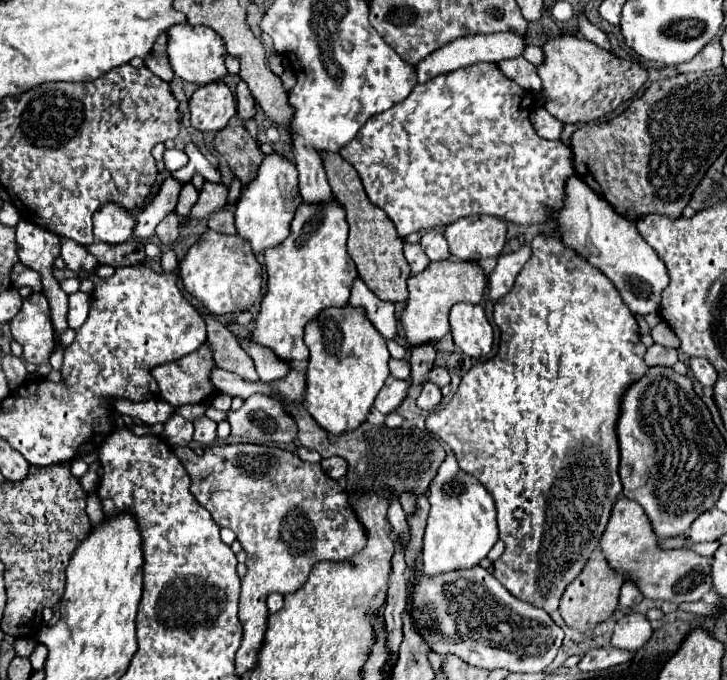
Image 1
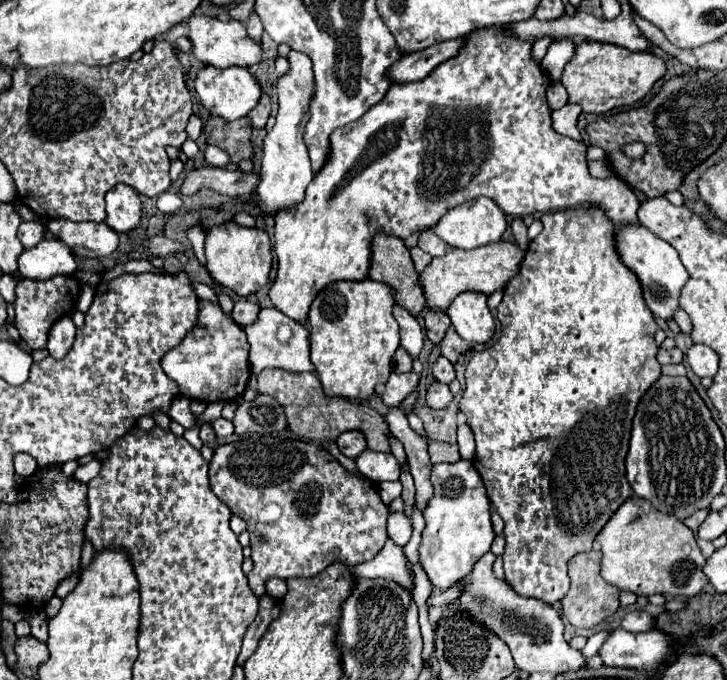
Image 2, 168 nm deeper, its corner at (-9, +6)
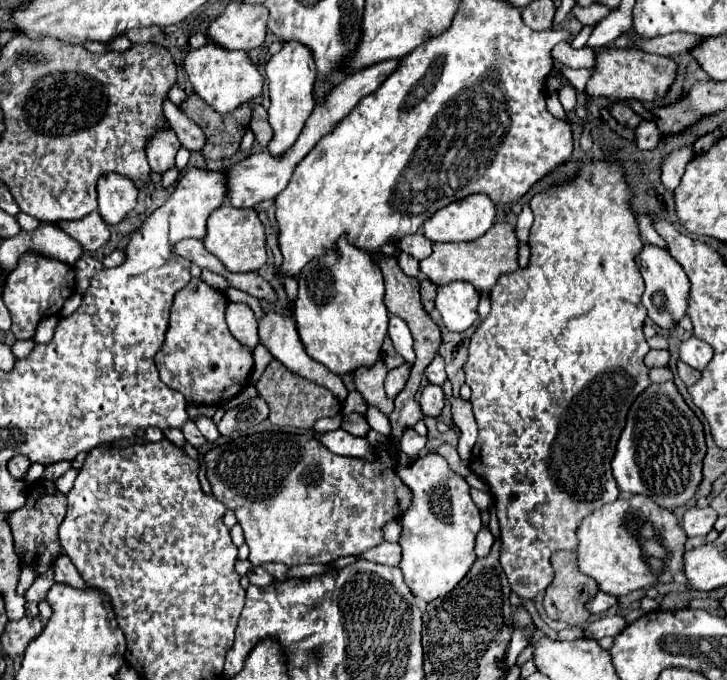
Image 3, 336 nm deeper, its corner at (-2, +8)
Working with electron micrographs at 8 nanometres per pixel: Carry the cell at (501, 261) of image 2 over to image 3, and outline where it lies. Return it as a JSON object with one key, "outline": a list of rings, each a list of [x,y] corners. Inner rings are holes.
{"outline":[[[494,223],[488,233],[472,243],[434,243],[434,251],[430,257],[420,261],[422,275],[434,281],[436,285],[446,285],[452,281],[468,281],[476,287],[480,295],[488,295],[490,287],[498,281],[500,275],[512,273],[518,269],[518,237],[510,223]]]}

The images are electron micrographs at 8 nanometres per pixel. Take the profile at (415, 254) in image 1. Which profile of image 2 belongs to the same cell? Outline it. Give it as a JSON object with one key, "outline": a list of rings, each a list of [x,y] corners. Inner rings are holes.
{"outline":[[[413,247],[411,249],[411,257],[413,257],[413,263],[415,263],[417,273],[421,273],[429,265],[429,261],[433,259],[429,253],[423,253],[423,249],[419,249],[419,247]]]}

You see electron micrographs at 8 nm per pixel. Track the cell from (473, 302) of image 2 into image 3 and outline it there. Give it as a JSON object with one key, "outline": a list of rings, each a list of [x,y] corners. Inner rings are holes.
{"outline":[[[456,281],[438,287],[436,309],[440,311],[444,325],[450,331],[466,331],[470,325],[478,321],[478,299],[480,295],[472,285]]]}

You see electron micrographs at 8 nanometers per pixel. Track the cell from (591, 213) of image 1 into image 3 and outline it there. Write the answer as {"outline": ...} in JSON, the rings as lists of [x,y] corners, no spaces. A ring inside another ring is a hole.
{"outline":[[[644,245],[644,249],[638,255],[638,263],[640,263],[644,283],[646,283],[642,303],[648,309],[648,317],[656,325],[660,325],[662,329],[670,331],[686,315],[688,295],[690,295],[690,281],[688,281],[684,269],[680,267],[680,263],[668,251],[664,251],[656,245]]]}

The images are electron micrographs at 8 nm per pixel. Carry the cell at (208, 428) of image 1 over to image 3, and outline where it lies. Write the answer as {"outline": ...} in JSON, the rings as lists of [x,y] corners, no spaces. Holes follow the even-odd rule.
{"outline":[[[188,421],[188,423],[184,425],[182,433],[184,433],[186,441],[188,441],[188,443],[192,443],[194,447],[200,447],[200,445],[204,445],[204,443],[206,443],[206,439],[202,437],[202,433],[198,431],[198,427],[196,427],[196,423],[194,423],[194,421]]]}

